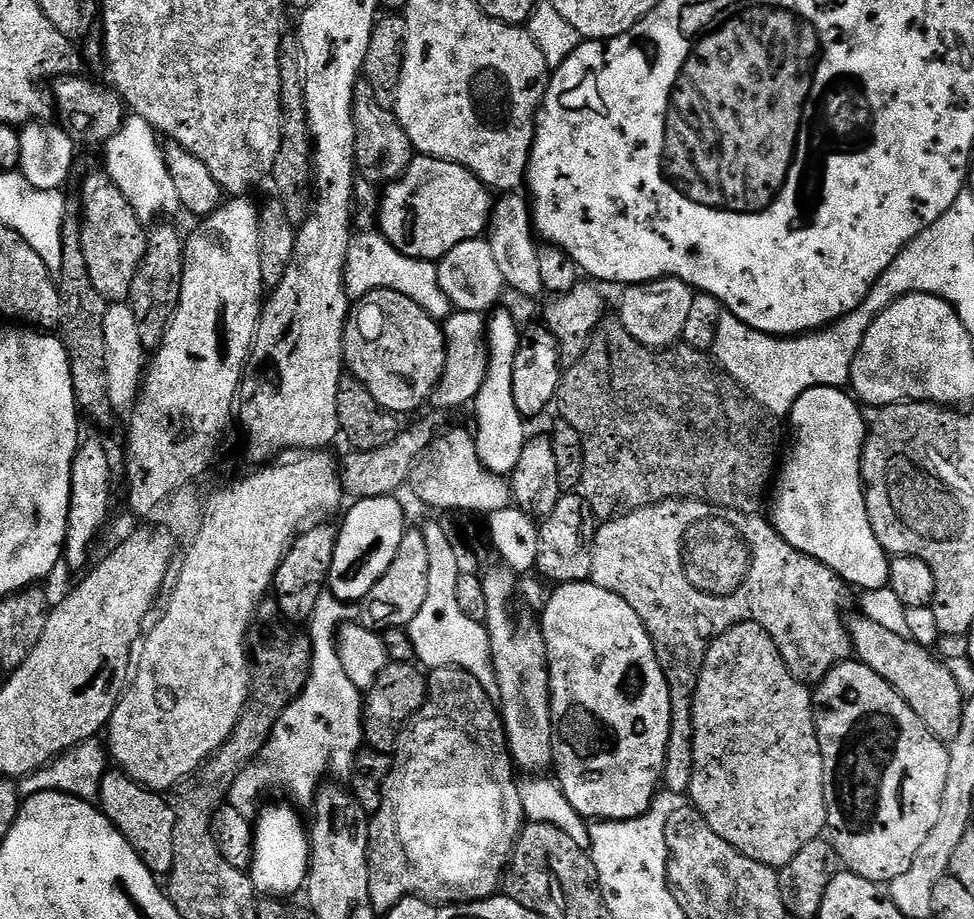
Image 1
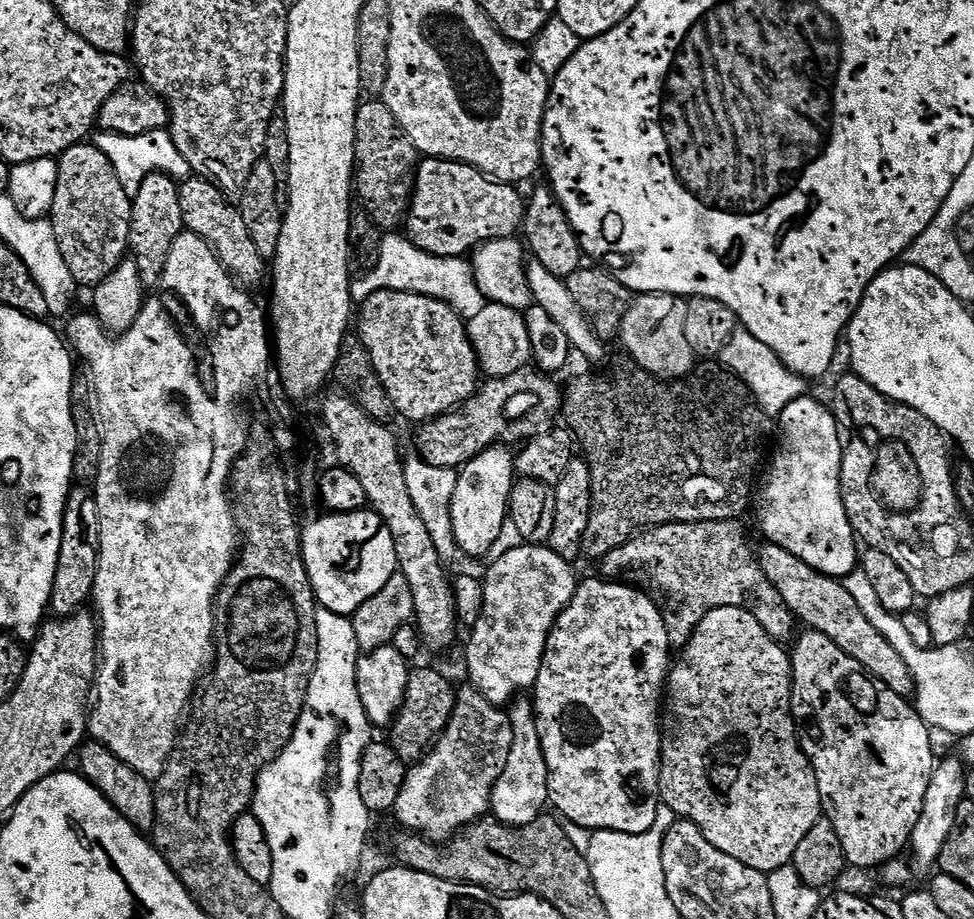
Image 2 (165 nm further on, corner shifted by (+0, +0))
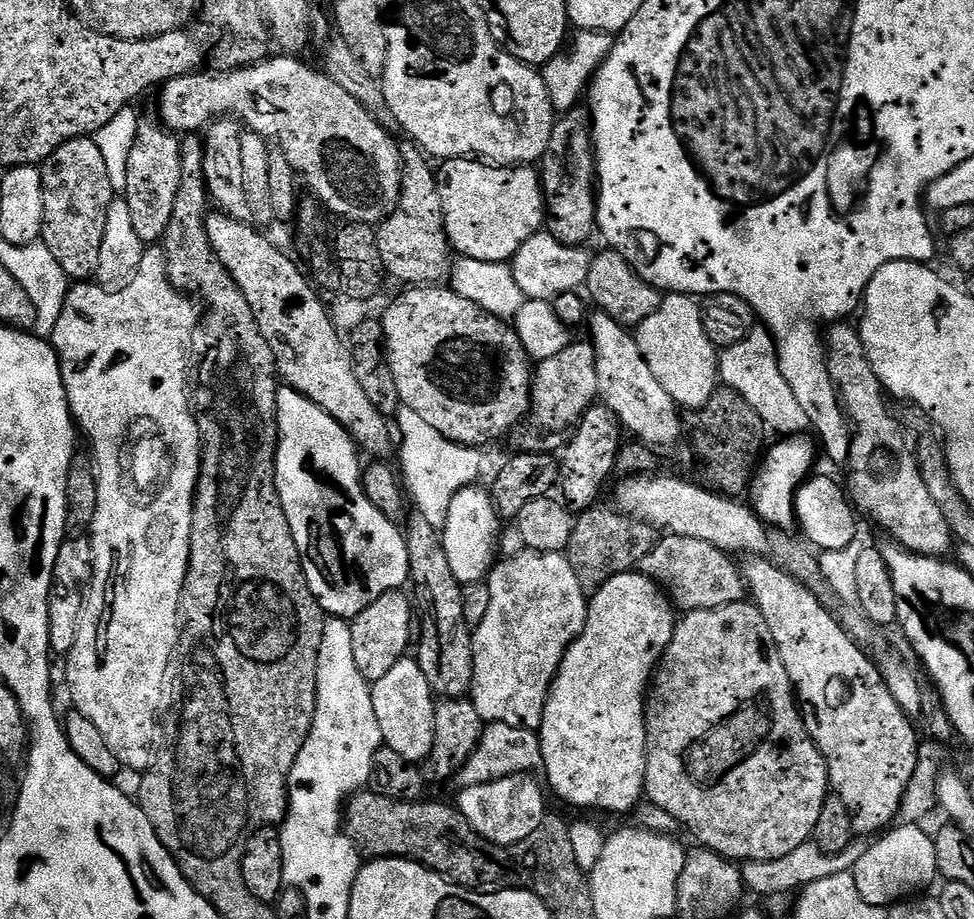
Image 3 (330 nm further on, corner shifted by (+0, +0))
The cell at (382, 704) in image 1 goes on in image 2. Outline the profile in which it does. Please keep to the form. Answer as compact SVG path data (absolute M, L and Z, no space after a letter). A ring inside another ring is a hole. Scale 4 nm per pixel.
M413 667L409 671L404 701L390 725L392 749L404 764L418 764L432 751L432 745L439 740L454 714L456 693L457 689L452 688L451 682L436 668Z

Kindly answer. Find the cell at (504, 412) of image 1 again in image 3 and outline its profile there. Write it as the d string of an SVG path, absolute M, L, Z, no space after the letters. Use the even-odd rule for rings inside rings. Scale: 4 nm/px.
M469 486L454 494L450 512L446 514L442 539L450 570L454 570L454 578L458 578L460 585L481 583L492 571L498 560L501 531L502 517L485 489L483 492L480 486Z

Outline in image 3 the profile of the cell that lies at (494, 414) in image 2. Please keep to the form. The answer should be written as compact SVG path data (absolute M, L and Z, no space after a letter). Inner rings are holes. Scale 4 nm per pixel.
M569 343L562 354L554 354L554 358L546 358L535 365L530 376L530 415L507 437L506 443L516 448L512 450L517 453L555 453L562 444L556 436L571 433L584 412L597 403L599 394L598 366L591 343Z

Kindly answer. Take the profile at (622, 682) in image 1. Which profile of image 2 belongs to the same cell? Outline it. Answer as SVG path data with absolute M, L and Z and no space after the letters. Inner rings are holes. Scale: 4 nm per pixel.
M595 578L596 580L581 579L576 585L576 592L570 598L570 602L562 610L562 614L554 622L552 632L548 636L546 642L546 650L542 658L542 666L538 670L538 678L536 679L536 687L534 689L534 707L536 710L536 721L538 722L538 734L542 738L542 754L546 754L546 766L548 767L548 795L550 797L551 807L564 820L574 822L583 828L599 830L601 832L621 832L622 834L646 834L646 830L650 830L654 826L654 822L658 818L658 810L662 807L660 798L660 738L662 735L662 693L665 691L668 674L670 671L670 659L668 660L668 652L670 653L670 645L668 635L666 634L666 622L662 618L662 614L658 610L658 606L645 593L635 586L629 586L623 582L613 582L603 578Z

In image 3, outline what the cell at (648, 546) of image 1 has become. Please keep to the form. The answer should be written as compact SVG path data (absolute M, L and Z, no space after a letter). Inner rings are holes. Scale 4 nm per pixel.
M664 534L657 539L654 550L642 558L638 571L656 581L673 605L687 614L738 604L745 599L744 578L738 564L732 560L735 559L729 553L710 546L710 542L702 542L702 538Z

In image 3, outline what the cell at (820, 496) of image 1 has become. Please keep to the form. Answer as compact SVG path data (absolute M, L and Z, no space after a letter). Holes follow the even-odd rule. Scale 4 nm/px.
M807 435L790 436L777 439L777 444L772 449L769 447L763 453L762 459L758 464L758 471L754 476L754 487L751 489L751 507L765 525L779 530L785 534L791 533L797 527L795 510L796 491L801 484L809 479L812 471L812 463L818 456L818 448L811 439L808 441ZM812 444L813 445L812 445ZM769 451L769 452L768 452ZM810 471L810 472L808 472ZM756 488L756 489L755 489Z

